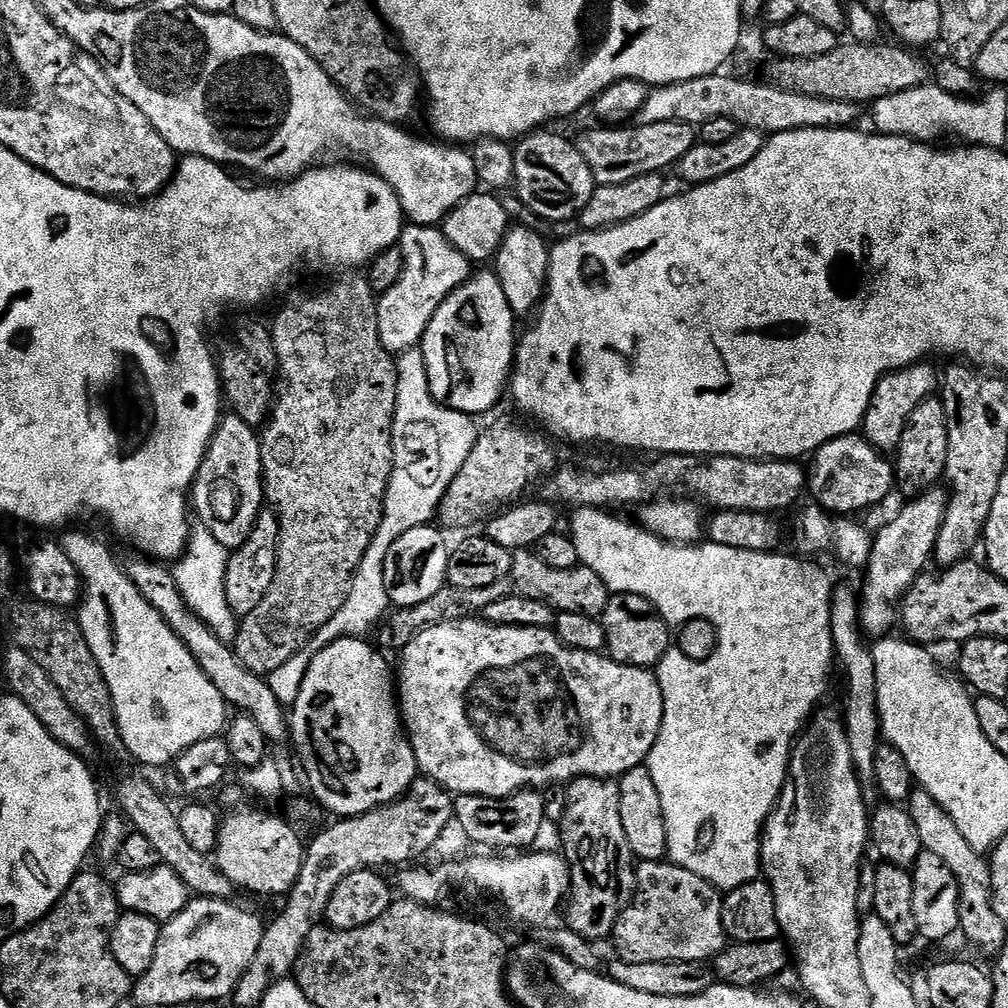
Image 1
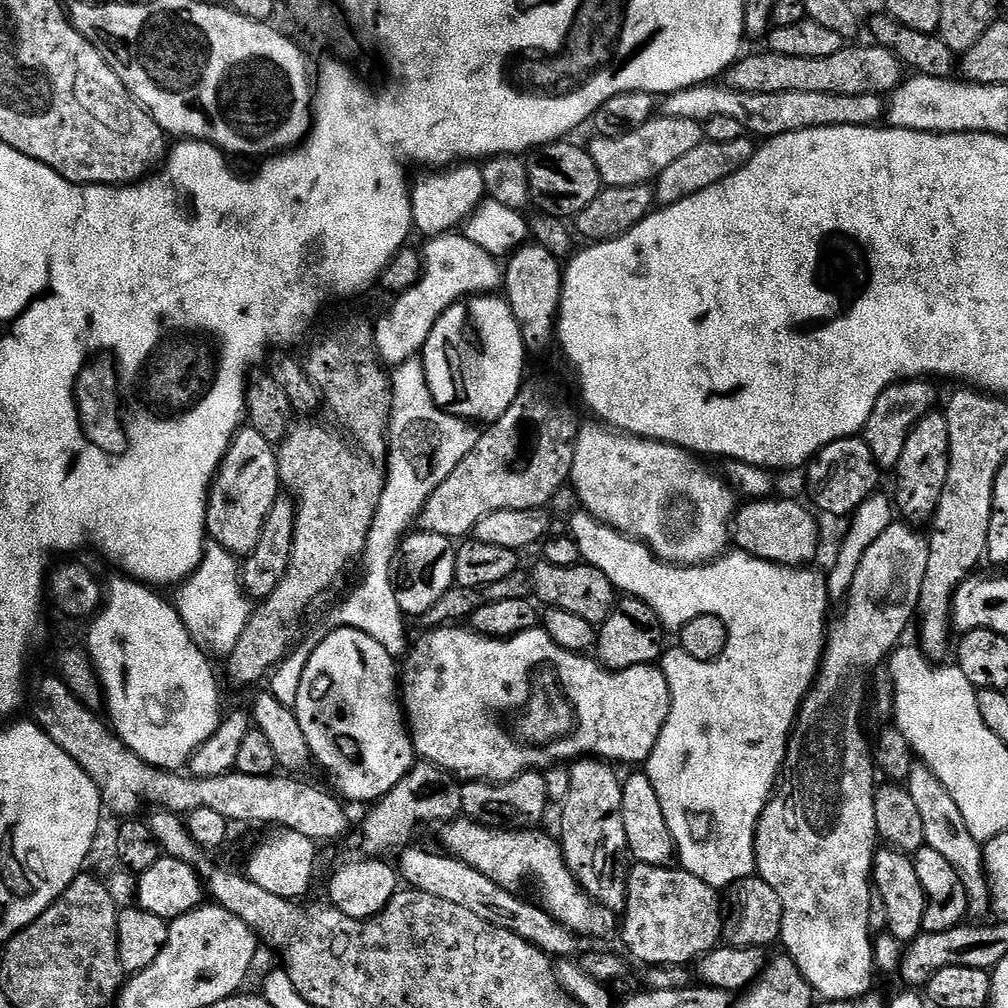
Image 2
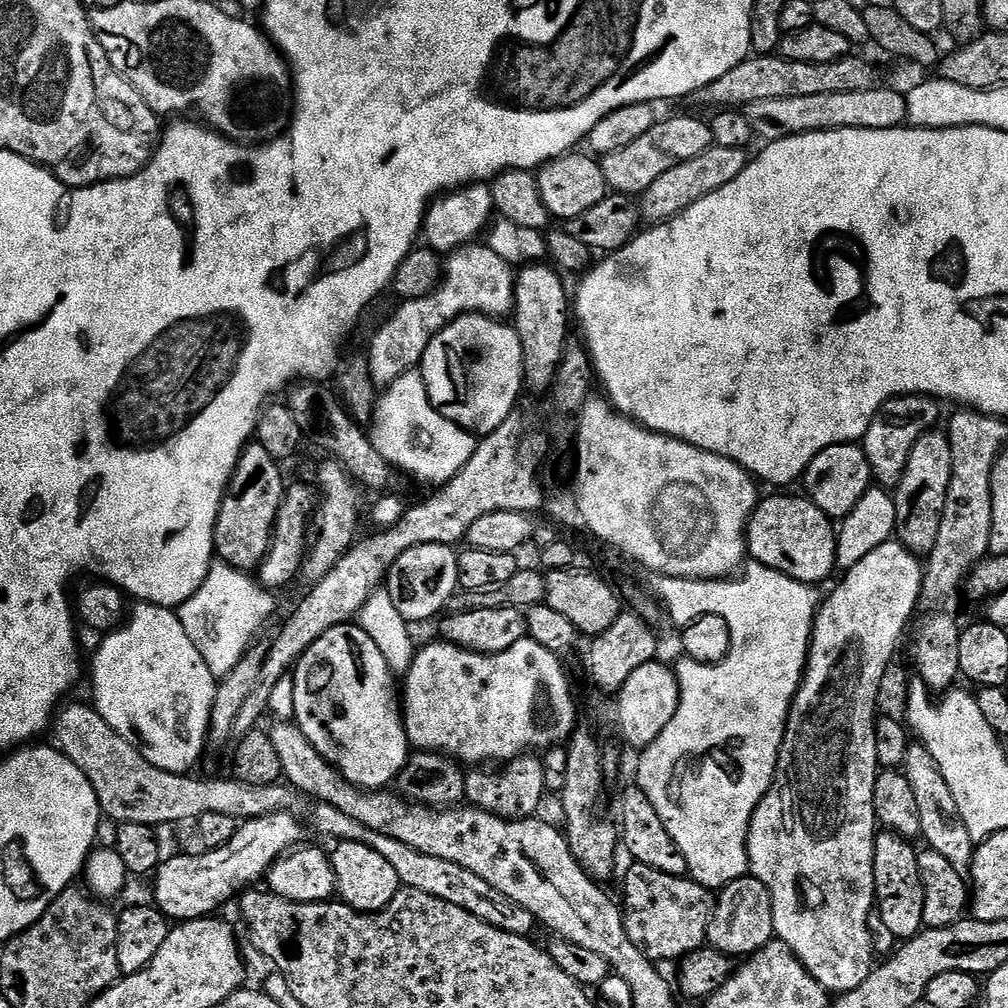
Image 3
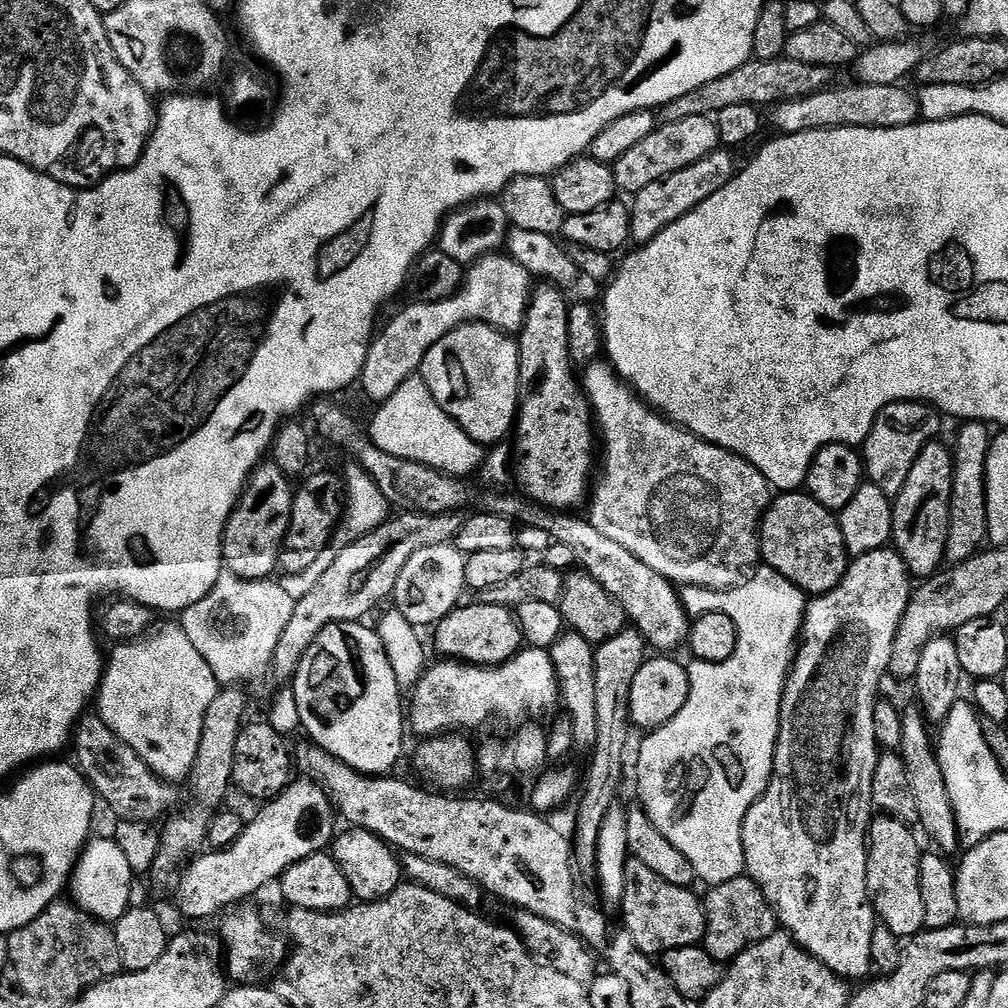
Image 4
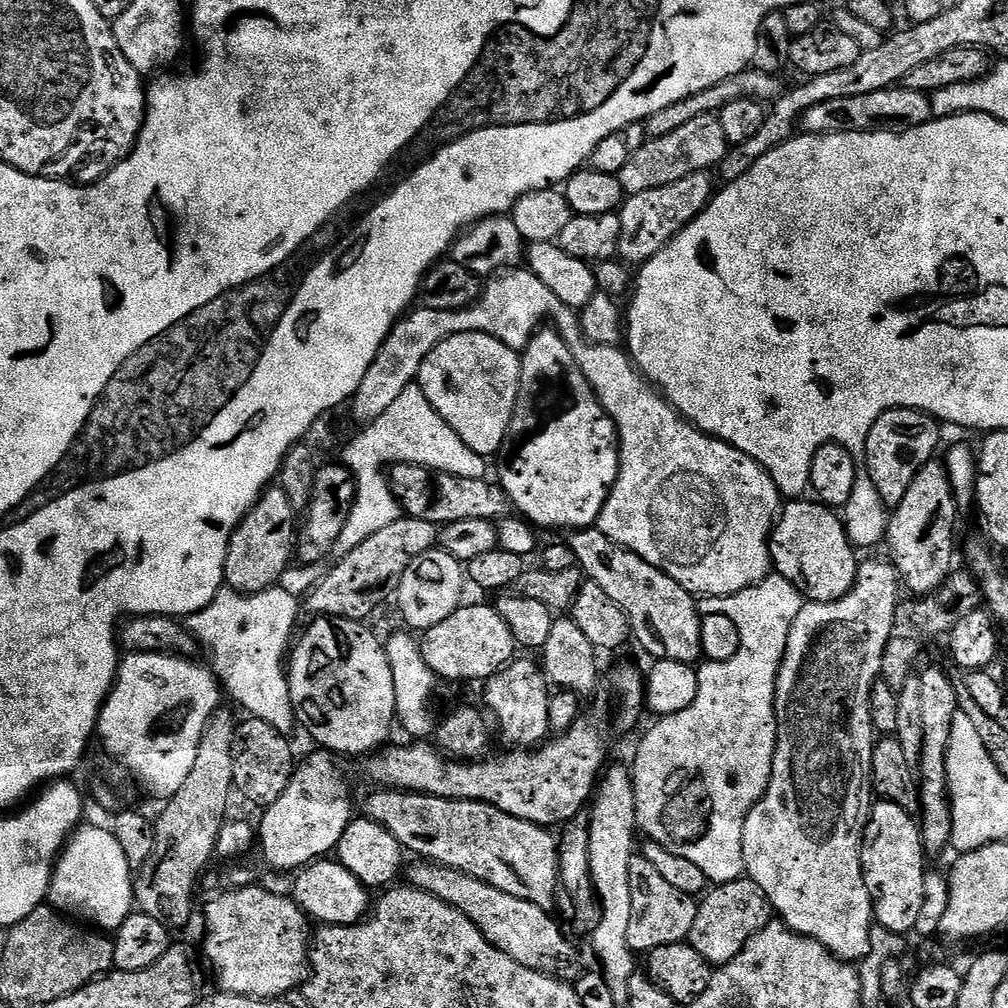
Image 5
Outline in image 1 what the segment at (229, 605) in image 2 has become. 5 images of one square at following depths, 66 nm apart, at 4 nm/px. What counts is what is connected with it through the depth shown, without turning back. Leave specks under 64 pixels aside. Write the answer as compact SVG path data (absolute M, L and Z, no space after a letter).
M196 520L191 523L184 555L173 567L173 576L183 600L196 616L202 618L214 630L220 640L228 643L235 639L239 628L238 617L230 610L225 592L226 566L230 556L231 551L206 529L204 523Z

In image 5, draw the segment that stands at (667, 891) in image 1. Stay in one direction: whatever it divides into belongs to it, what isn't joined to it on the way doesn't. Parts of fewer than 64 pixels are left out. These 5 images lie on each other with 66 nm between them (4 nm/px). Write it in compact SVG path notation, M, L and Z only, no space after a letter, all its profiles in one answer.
M643 854L633 855L630 862L630 890L632 891L632 909L630 910L630 934L628 944L633 953L647 954L658 946L674 946L687 941L690 930L694 928L694 918L698 907L697 897L682 894L674 886L669 886L650 866Z

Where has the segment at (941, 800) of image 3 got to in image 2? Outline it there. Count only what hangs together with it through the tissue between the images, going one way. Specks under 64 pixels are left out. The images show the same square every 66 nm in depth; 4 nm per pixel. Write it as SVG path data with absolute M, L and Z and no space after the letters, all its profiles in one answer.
M919 762L913 763L906 787L910 798L914 798L918 814L922 817L922 834L926 847L930 850L938 850L938 854L942 854L942 858L946 858L946 862L954 866L958 878L962 878L962 886L968 895L968 916L984 918L980 916L989 915L990 893L988 879L984 874L982 844L974 838L974 834L970 834L970 830L966 830L966 820L958 811L954 798L950 798L950 794L942 786L939 778L925 764Z

